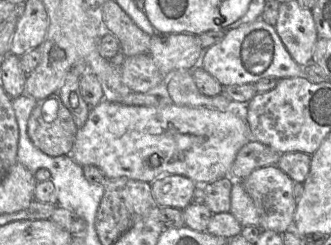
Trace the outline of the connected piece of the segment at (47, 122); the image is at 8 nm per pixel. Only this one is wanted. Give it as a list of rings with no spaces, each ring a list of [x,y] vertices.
[[[58,93],[36,101],[27,124],[33,145],[49,156],[70,155],[77,127]]]

